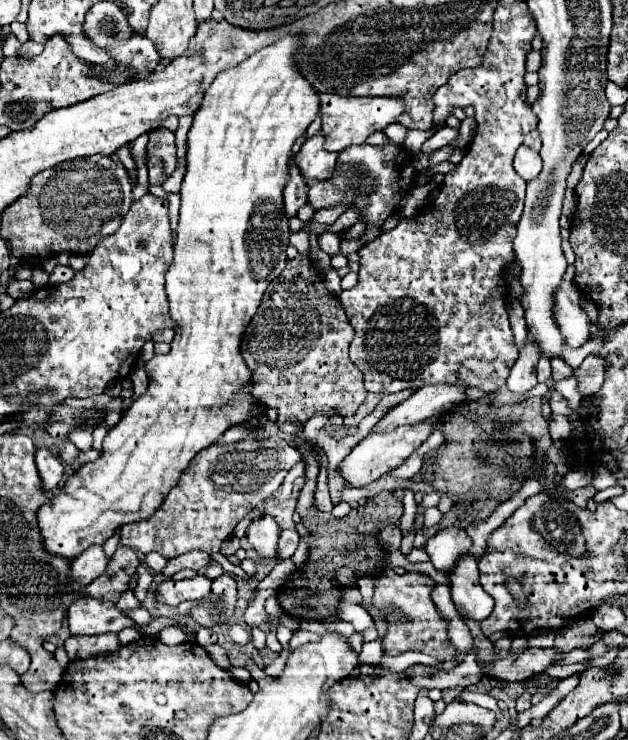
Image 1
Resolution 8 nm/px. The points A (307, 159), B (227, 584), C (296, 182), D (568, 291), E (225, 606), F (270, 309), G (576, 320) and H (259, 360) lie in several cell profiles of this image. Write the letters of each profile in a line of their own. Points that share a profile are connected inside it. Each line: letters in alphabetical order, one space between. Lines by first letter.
A
B E
C
D G
F H

